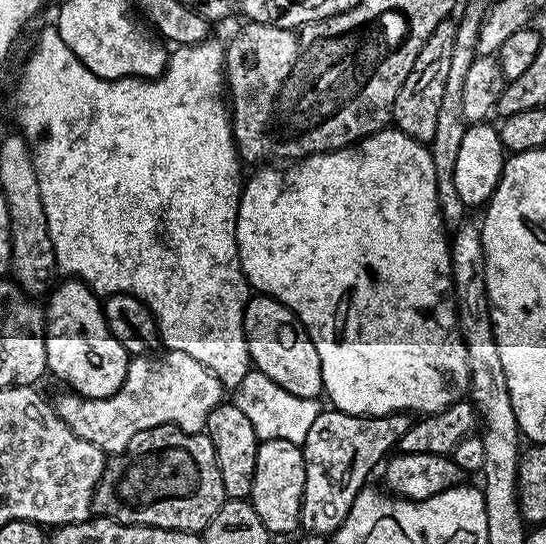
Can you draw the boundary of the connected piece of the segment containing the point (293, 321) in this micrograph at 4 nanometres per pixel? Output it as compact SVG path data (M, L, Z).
M254 294L247 299L242 325L250 363L257 371L276 382L276 386L288 390L288 394L296 394L296 398L318 400L323 395L320 354L316 354L312 338L292 310L270 296Z

